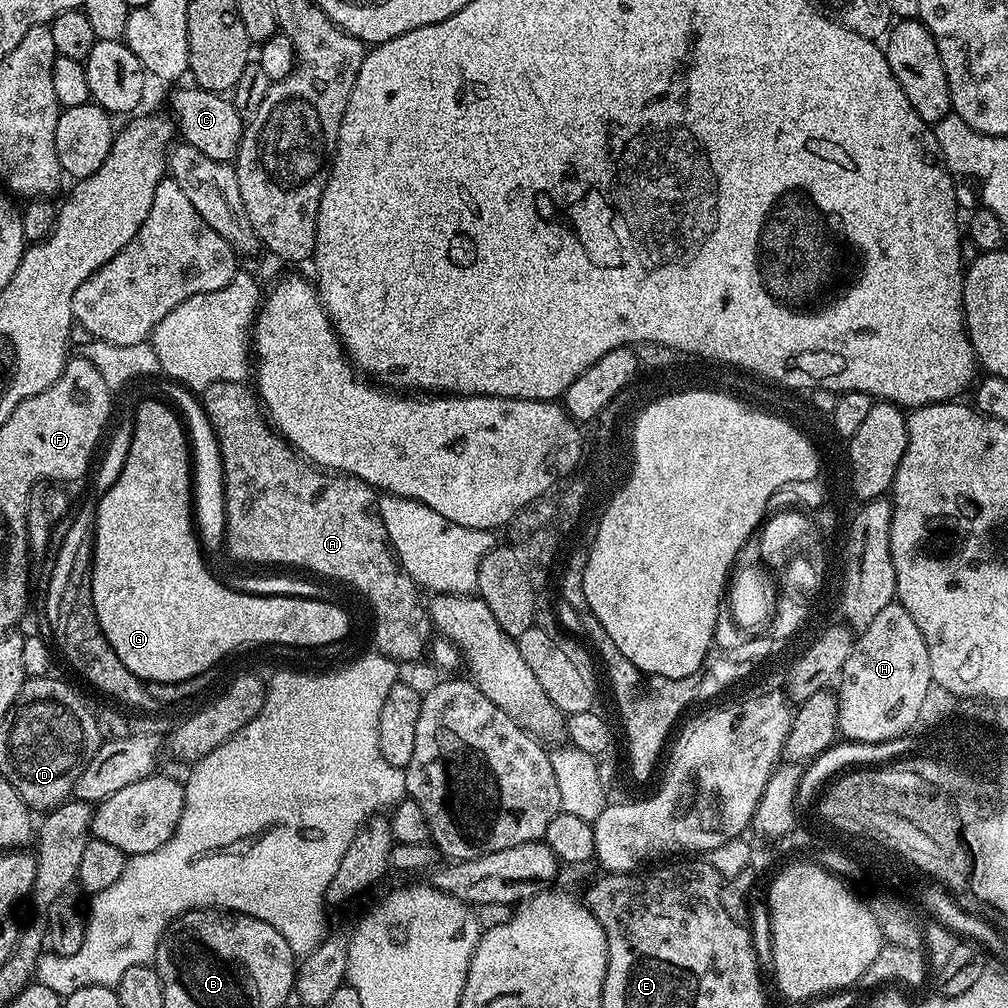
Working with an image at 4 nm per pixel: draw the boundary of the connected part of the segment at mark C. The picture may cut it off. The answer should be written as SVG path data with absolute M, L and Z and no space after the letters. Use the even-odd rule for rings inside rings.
M189 86L180 88L172 96L172 112L175 127L182 135L183 143L194 146L206 154L206 158L235 161L246 127L245 117L238 114L231 99L219 92ZM176 115L176 116L175 116Z

